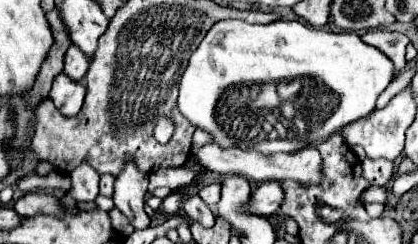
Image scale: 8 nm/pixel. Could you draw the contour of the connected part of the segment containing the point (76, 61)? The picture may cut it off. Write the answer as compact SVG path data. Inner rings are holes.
M70 45L64 55L64 75L68 75L72 81L80 81L84 79L88 65L90 65L88 57L76 45Z

